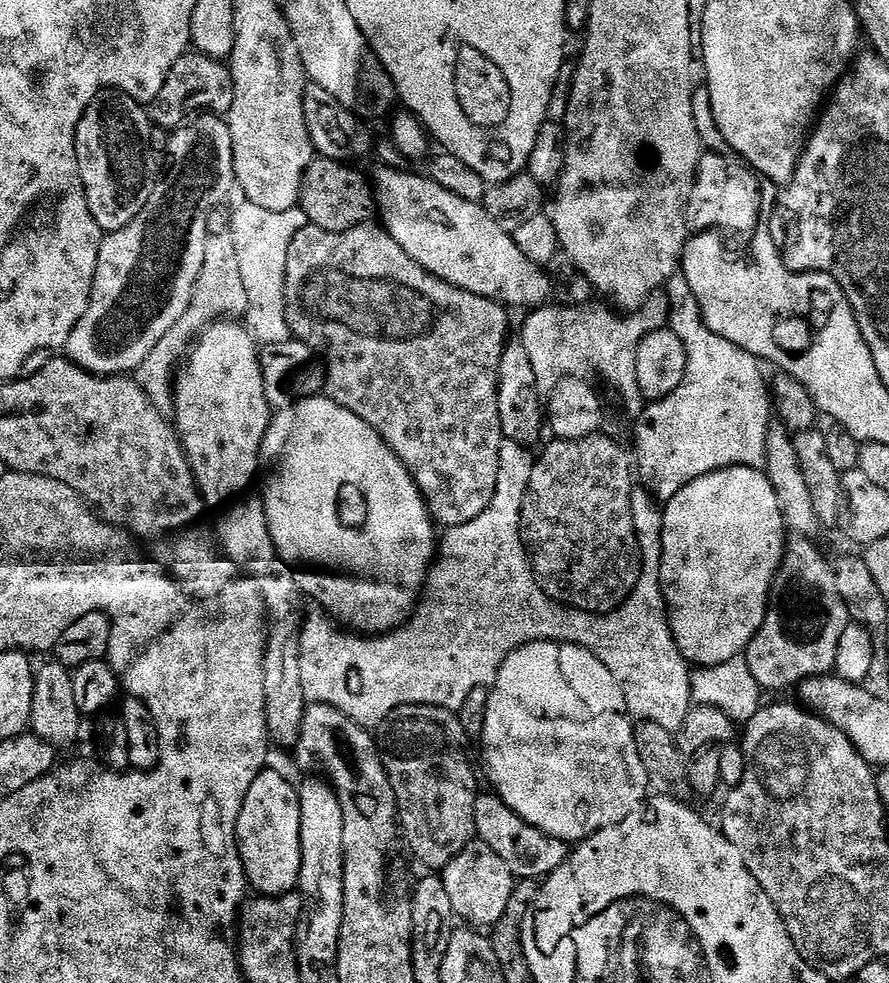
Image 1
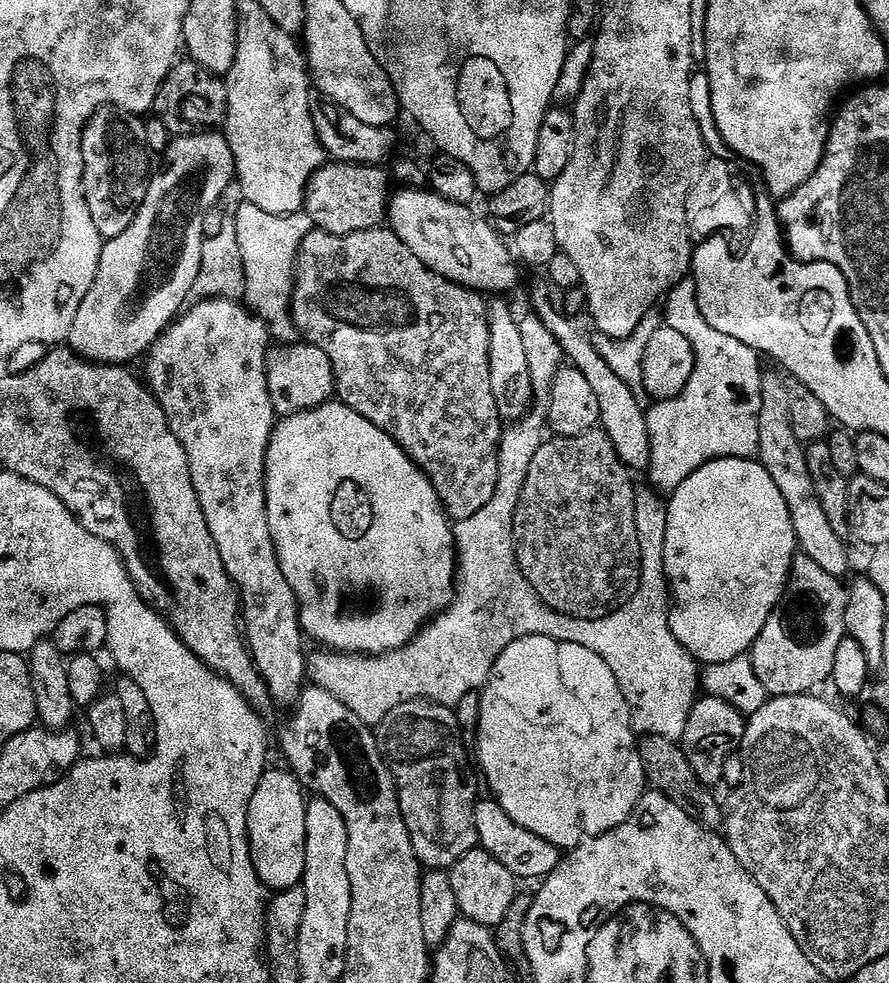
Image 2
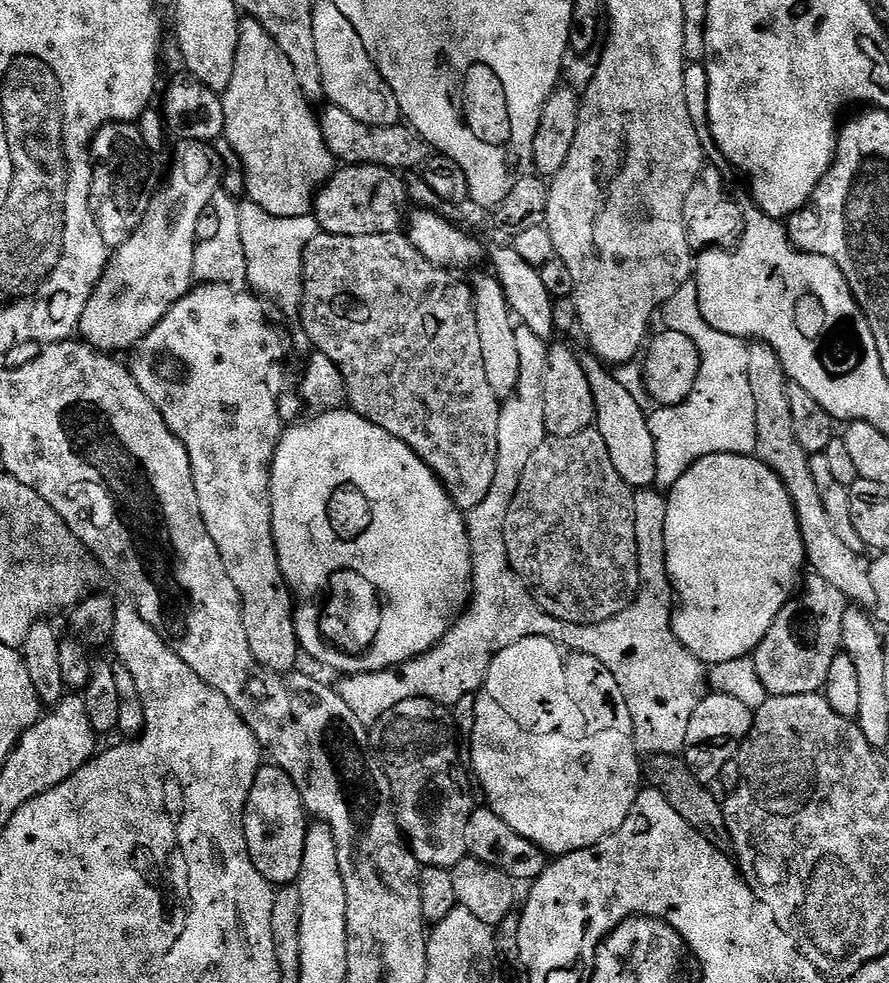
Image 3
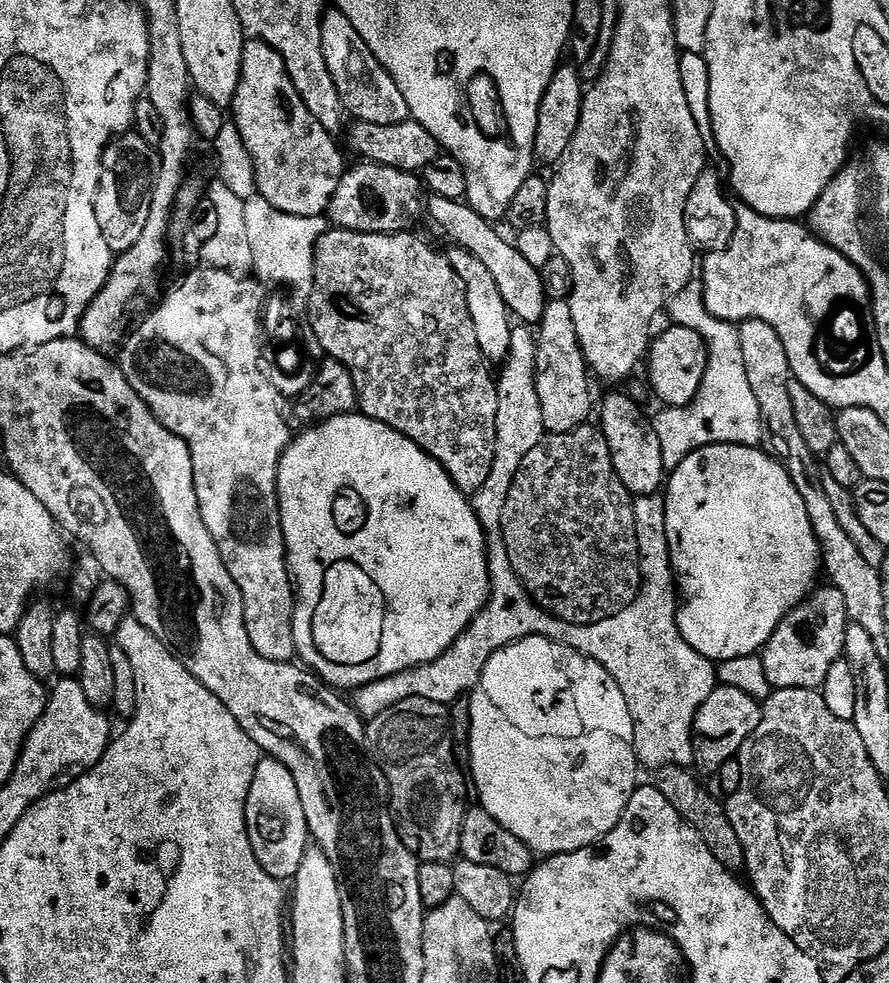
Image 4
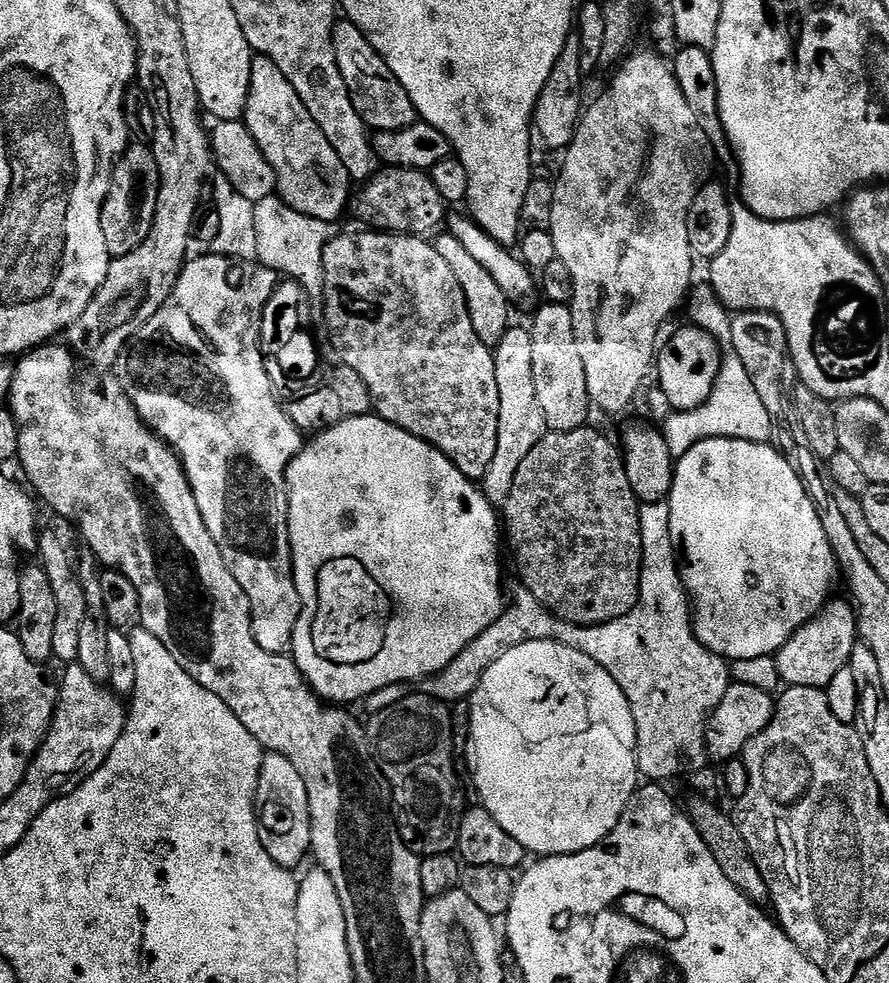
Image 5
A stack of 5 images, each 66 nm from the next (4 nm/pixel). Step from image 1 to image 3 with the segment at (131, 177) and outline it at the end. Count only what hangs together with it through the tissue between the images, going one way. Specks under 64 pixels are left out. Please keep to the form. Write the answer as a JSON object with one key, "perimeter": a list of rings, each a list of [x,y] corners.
{"perimeter":[[[113,122],[103,124],[92,139],[92,158],[95,167],[92,169],[92,212],[98,222],[98,230],[102,234],[102,242],[106,242],[109,250],[121,248],[134,233],[140,229],[141,222],[150,210],[152,197],[158,191],[156,184],[156,168],[152,165],[152,152],[140,133],[141,125],[136,122]]]}

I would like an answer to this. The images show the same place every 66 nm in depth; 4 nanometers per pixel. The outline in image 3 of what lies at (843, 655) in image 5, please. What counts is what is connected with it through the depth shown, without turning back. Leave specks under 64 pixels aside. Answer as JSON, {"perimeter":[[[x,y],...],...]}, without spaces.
{"perimeter":[[[812,574],[803,581],[796,595],[782,606],[774,626],[766,630],[766,638],[754,653],[758,678],[762,678],[769,696],[819,693],[823,689],[830,662],[842,652],[842,614],[849,607],[848,597],[826,578]]]}

